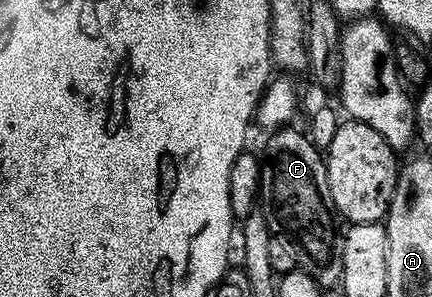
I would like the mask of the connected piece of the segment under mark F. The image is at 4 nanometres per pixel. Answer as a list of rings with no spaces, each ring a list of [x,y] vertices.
[[[283,128],[280,130],[273,131],[269,135],[270,138],[266,142],[266,158],[264,154],[264,165],[262,168],[262,188],[260,191],[260,208],[264,212],[264,216],[268,220],[268,224],[270,225],[270,233],[271,234],[283,234],[284,236],[288,236],[291,240],[298,244],[298,247],[302,249],[303,255],[307,259],[310,258],[314,262],[326,262],[330,258],[330,253],[335,253],[336,250],[336,238],[334,242],[334,218],[336,219],[336,214],[334,211],[334,201],[332,200],[332,192],[328,188],[328,172],[326,171],[326,159],[324,157],[323,151],[317,150],[317,148],[310,142],[309,137],[305,133],[302,134],[298,130],[294,130],[295,128]]]

